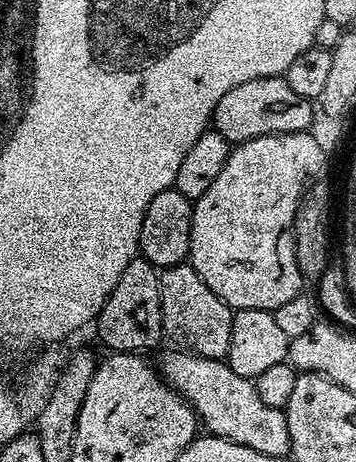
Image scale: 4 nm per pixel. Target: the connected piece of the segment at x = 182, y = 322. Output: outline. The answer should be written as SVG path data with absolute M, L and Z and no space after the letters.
M190 263L171 265L160 273L162 291L162 323L167 340L181 341L183 348L199 357L209 357L215 361L227 358L230 347L230 327L234 310L229 307L194 271Z

